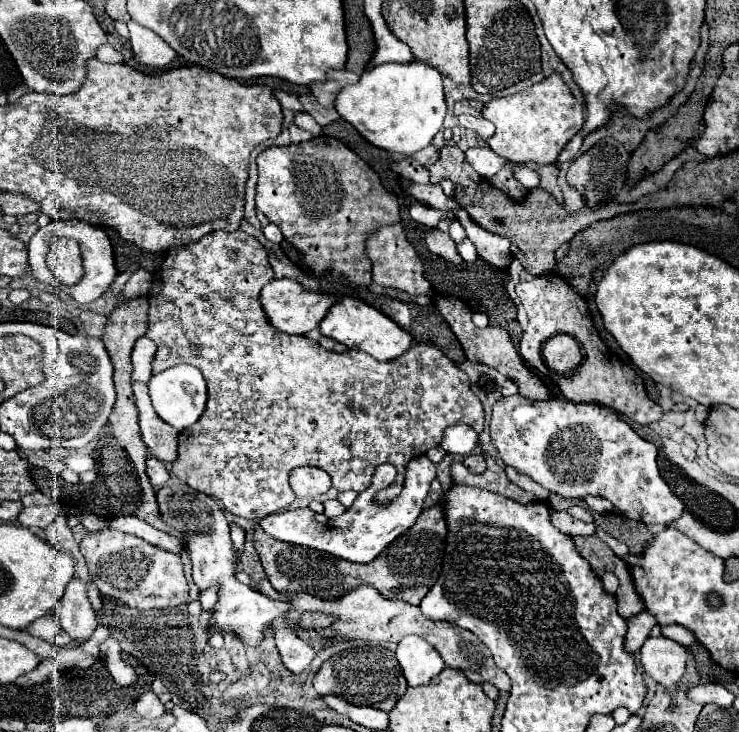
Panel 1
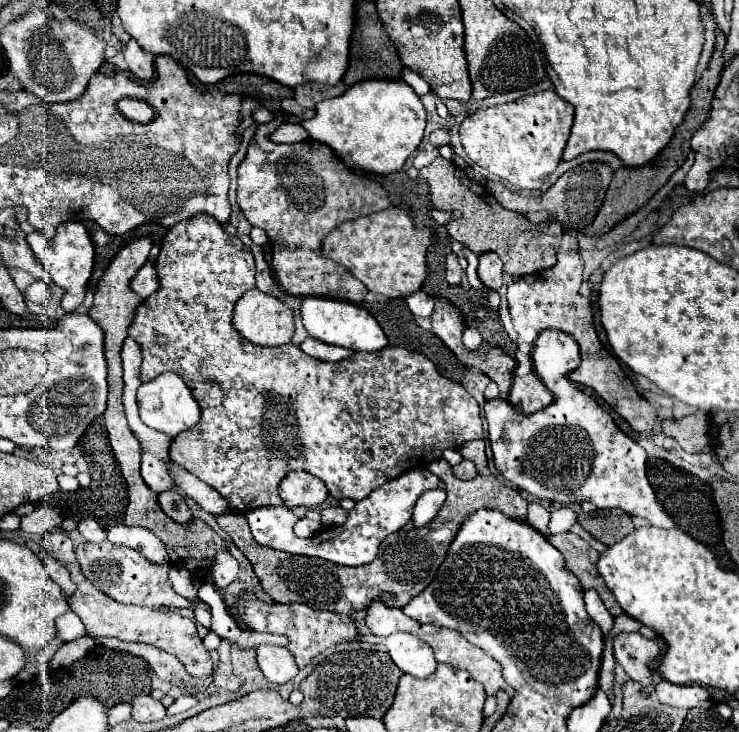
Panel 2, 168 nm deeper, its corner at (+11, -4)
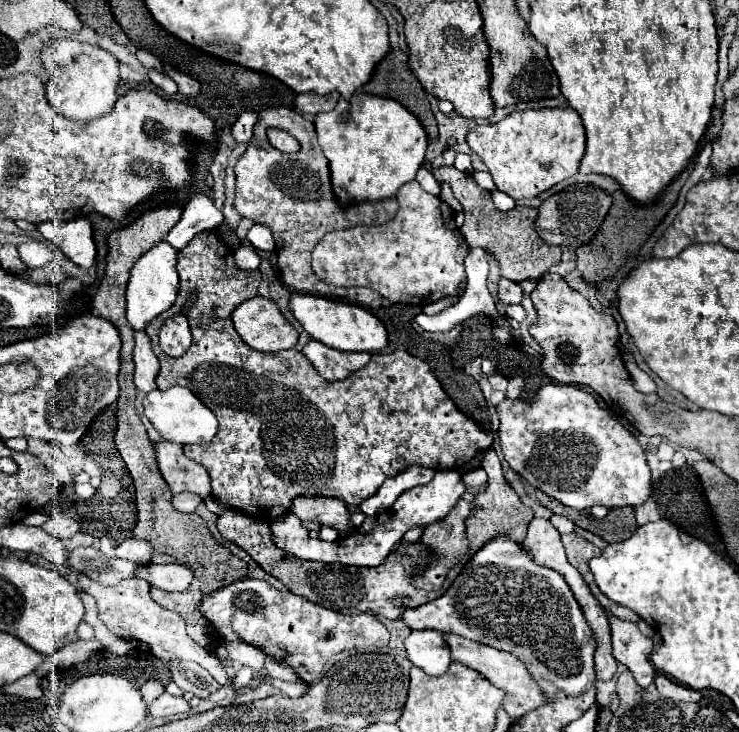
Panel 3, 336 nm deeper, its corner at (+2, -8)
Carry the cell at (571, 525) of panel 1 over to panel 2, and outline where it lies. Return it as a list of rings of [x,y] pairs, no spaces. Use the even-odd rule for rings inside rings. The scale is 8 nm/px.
[[[530,503],[530,505],[528,505],[528,517],[526,517],[526,521],[528,521],[534,529],[538,529],[544,537],[550,535],[550,529],[548,529],[550,513],[548,513],[540,503]]]

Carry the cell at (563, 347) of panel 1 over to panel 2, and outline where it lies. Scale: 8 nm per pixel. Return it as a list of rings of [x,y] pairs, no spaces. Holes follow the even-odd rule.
[[[546,329],[540,333],[540,337],[534,343],[532,361],[534,361],[536,375],[552,391],[554,403],[532,415],[524,415],[522,411],[516,411],[512,403],[506,399],[486,401],[484,415],[488,421],[488,441],[494,453],[494,465],[498,473],[504,475],[504,479],[514,483],[516,487],[532,493],[538,499],[556,501],[560,505],[592,501],[598,509],[622,509],[628,515],[648,519],[656,527],[664,527],[664,529],[674,527],[672,517],[658,503],[656,493],[650,487],[650,481],[646,477],[646,451],[618,429],[610,413],[602,409],[594,397],[578,391],[576,385],[568,379],[568,373],[576,367],[570,361],[578,361],[578,357],[580,357],[578,343],[570,335]]]

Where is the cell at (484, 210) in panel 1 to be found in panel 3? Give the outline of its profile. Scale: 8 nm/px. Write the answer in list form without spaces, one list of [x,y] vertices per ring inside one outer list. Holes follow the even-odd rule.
[[[437,167],[437,169],[433,169],[433,175],[439,183],[441,181],[449,183],[453,195],[465,207],[465,223],[461,225],[461,235],[467,239],[469,247],[481,247],[481,249],[489,251],[493,255],[493,259],[501,265],[503,277],[517,281],[517,283],[525,281],[525,279],[539,279],[551,265],[559,263],[561,251],[559,251],[559,255],[545,255],[541,251],[541,247],[545,243],[543,243],[543,239],[539,239],[539,235],[533,229],[535,209],[521,207],[521,205],[517,205],[515,209],[511,209],[507,213],[495,209],[491,191],[481,189],[469,173],[461,173],[455,167]],[[497,215],[501,215],[501,219],[497,219]]]

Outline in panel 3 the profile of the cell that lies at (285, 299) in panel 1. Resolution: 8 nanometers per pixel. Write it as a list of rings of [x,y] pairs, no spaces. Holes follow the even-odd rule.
[[[257,295],[243,301],[231,315],[233,325],[241,339],[261,353],[277,353],[283,349],[293,349],[297,343],[297,331],[281,315],[279,307]]]

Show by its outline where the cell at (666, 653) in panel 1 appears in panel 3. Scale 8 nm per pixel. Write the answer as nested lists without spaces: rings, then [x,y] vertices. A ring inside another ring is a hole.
[[[609,617],[611,623],[611,643],[613,655],[619,663],[623,663],[635,677],[641,687],[653,683],[655,667],[651,663],[653,641],[645,637],[639,627],[631,621],[621,621],[617,617]]]

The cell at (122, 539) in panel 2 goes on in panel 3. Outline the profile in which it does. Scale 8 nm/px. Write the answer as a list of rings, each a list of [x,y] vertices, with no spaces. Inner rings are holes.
[[[127,539],[117,547],[117,557],[133,561],[133,563],[147,563],[149,555],[151,555],[151,547],[145,541]]]

